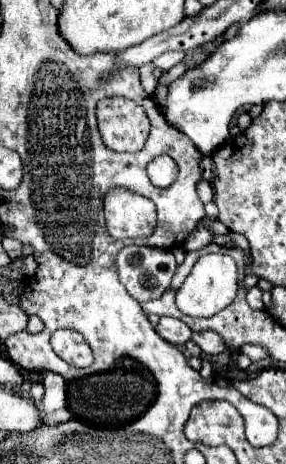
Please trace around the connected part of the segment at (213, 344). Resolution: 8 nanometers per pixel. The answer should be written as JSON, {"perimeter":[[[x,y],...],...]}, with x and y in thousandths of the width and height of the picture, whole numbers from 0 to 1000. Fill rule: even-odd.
{"perimeter":[[[713,711],[713,716],[685,716],[671,720],[671,733],[706,750],[713,763],[727,767],[755,767],[776,759],[797,759],[797,741],[741,711]]]}

